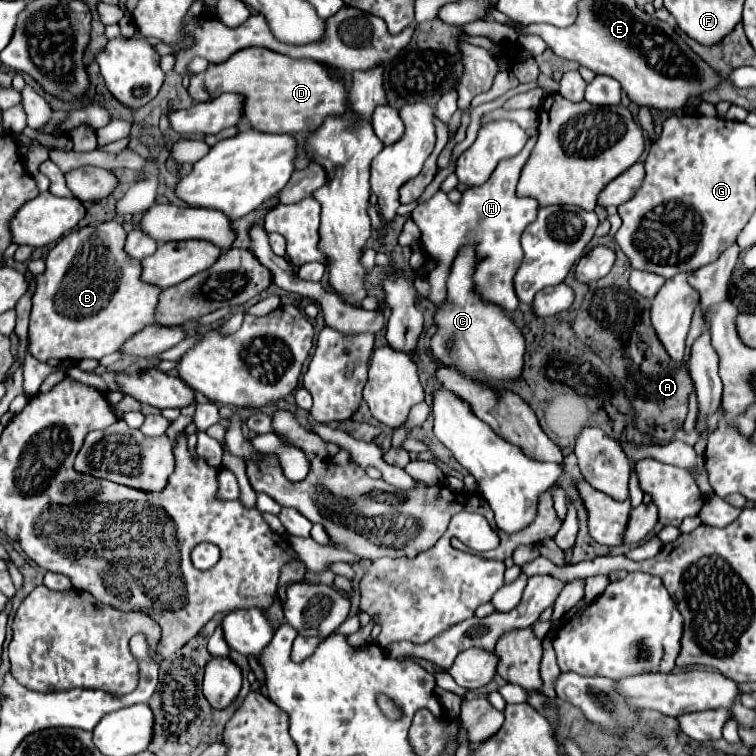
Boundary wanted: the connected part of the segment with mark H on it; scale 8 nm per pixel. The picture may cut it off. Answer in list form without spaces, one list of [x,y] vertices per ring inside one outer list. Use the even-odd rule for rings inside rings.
[[[530,138],[522,152],[510,160],[502,160],[498,168],[492,172],[490,180],[476,188],[466,188],[462,200],[452,204],[444,192],[436,192],[428,202],[414,208],[412,218],[418,224],[422,236],[420,244],[424,256],[434,260],[434,268],[428,272],[428,302],[434,306],[446,300],[446,280],[450,276],[450,268],[454,256],[464,246],[474,246],[478,254],[478,262],[474,268],[474,294],[482,296],[482,302],[496,304],[506,312],[518,308],[518,296],[514,294],[514,274],[522,264],[524,252],[520,248],[520,236],[526,230],[526,224],[532,224],[538,216],[540,204],[534,198],[524,198],[516,194],[516,184],[520,178],[520,170],[526,164],[536,138]]]

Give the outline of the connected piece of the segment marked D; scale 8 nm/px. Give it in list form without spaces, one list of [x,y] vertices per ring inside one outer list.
[[[244,48],[226,60],[226,64],[208,66],[204,74],[192,76],[188,92],[200,102],[214,100],[224,92],[244,94],[244,118],[252,128],[270,134],[316,132],[328,116],[342,116],[348,108],[348,88],[330,74],[326,64],[308,58],[290,58],[268,48]]]

